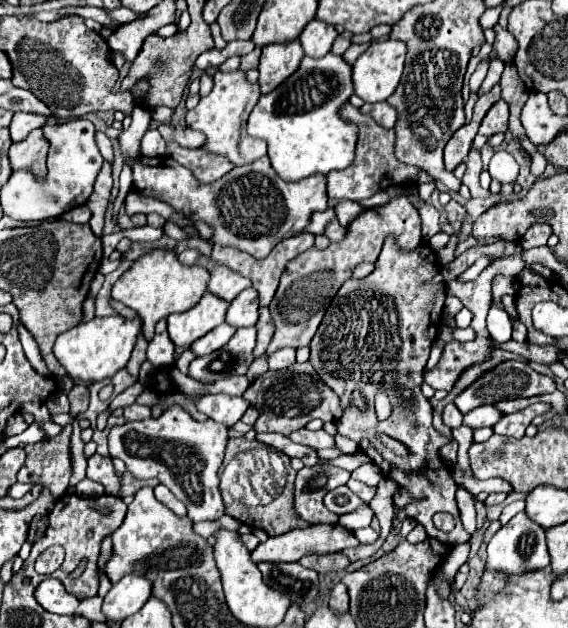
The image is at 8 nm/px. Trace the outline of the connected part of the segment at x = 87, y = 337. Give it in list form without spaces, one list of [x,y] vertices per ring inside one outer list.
[[[120,314],[104,316],[104,318],[94,316],[92,320],[82,322],[82,324],[74,326],[72,330],[66,330],[64,334],[60,334],[54,344],[54,354],[56,354],[58,362],[66,368],[70,378],[100,382],[104,378],[114,376],[118,370],[122,370],[126,366],[140,330],[142,330],[142,320],[138,316],[132,320],[128,320]]]

